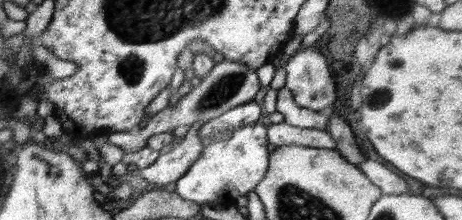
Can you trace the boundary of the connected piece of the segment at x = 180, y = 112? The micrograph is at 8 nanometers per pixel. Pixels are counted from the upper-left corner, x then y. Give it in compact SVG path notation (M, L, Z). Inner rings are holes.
M224 59L222 62L215 63L211 72L201 78L197 87L191 89L174 106L167 106L158 113L152 115L144 128L131 129L129 131L117 131L109 133L107 141L123 150L123 153L133 153L142 150L147 146L149 138L155 134L173 131L179 125L194 126L194 124L205 123L217 116L221 116L229 109L253 101L257 92L261 89L257 71L247 67L247 65Z

